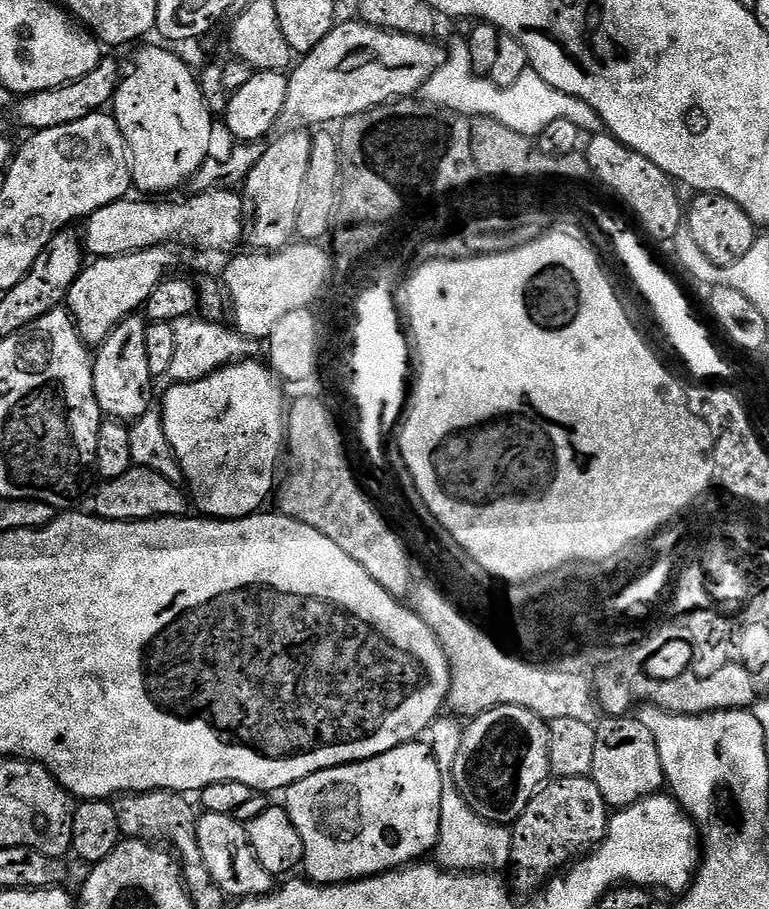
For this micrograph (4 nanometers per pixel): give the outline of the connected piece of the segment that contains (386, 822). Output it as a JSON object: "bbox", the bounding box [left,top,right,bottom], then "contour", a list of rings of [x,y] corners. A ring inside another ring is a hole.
{"bbox":[282,742,444,884],"contour":[[[413,742],[398,746],[386,754],[378,754],[369,760],[360,760],[356,764],[339,764],[337,768],[327,768],[321,772],[315,772],[302,778],[297,784],[291,784],[283,793],[282,804],[288,809],[290,818],[304,843],[303,875],[313,884],[350,884],[354,880],[367,880],[369,876],[381,876],[384,872],[394,872],[398,868],[423,861],[427,857],[424,855],[427,852],[429,855],[438,842],[441,790],[444,787],[444,781],[441,779],[443,779],[442,773],[436,765],[435,758],[432,757],[431,747],[424,742]]]}

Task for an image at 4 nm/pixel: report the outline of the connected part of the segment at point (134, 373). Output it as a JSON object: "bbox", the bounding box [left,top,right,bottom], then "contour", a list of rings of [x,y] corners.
{"bbox":[92,314,154,422],"contour":[[[140,314],[127,316],[113,332],[105,338],[103,344],[95,349],[92,362],[92,377],[94,378],[94,394],[98,398],[98,406],[105,417],[121,422],[131,422],[142,418],[150,410],[148,404],[152,400],[152,384],[154,378],[150,374],[150,366],[146,359],[146,330],[148,324]]]}

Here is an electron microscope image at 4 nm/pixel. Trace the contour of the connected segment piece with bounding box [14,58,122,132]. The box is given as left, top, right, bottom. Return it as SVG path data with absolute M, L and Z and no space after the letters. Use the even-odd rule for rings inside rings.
M101 59L90 74L86 74L80 80L64 84L61 88L51 88L41 92L29 92L21 95L14 104L16 120L22 127L32 132L50 130L54 126L66 126L70 122L78 122L90 114L107 109L111 105L112 98L116 94L116 88L120 85L122 71L116 60Z

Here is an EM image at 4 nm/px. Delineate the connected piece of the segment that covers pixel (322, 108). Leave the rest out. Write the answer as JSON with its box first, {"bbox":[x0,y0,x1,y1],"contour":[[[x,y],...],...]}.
{"bbox":[279,18,442,130],"contour":[[[353,18],[349,24],[344,24],[344,22],[337,23],[336,27],[330,30],[330,34],[326,34],[326,38],[322,38],[322,42],[318,42],[318,46],[314,46],[314,50],[307,53],[301,59],[304,61],[301,64],[299,61],[291,69],[290,75],[288,76],[288,89],[286,90],[286,106],[280,115],[279,127],[284,130],[304,130],[309,127],[307,124],[332,126],[328,124],[334,123],[333,125],[335,125],[337,122],[349,120],[354,114],[362,114],[366,110],[376,108],[379,104],[386,104],[395,101],[397,98],[408,98],[413,94],[419,93],[423,89],[424,83],[432,77],[434,70],[439,66],[442,59],[441,49],[439,52],[432,43],[433,41],[431,39],[423,36],[411,36],[410,34],[402,34],[401,32],[390,32],[387,28],[375,28],[373,24],[365,24],[356,18]]]}

